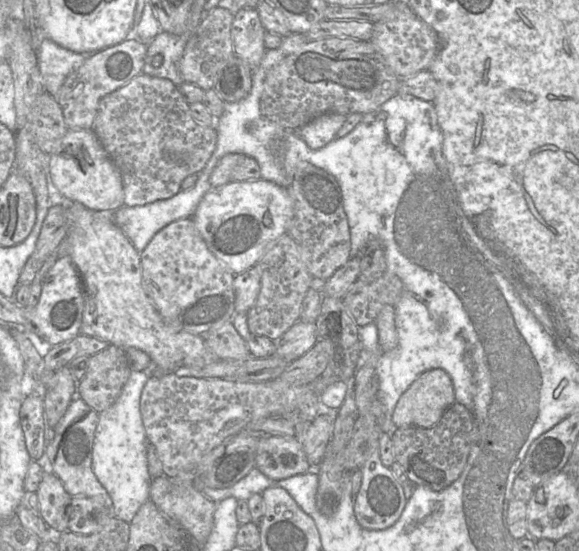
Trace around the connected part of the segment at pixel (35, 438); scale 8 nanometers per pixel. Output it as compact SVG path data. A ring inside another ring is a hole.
M39 384L39 388L27 395L20 409L20 422L24 432L25 444L32 460L38 461L45 454L45 410L44 396L46 387Z

